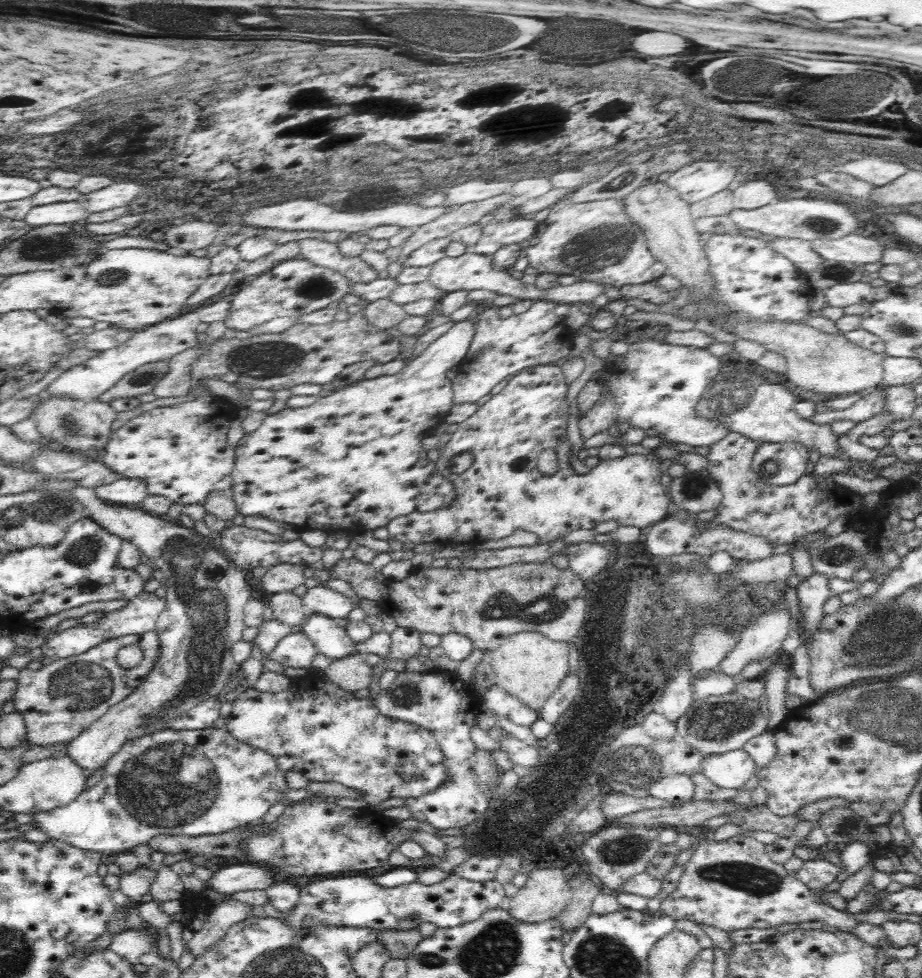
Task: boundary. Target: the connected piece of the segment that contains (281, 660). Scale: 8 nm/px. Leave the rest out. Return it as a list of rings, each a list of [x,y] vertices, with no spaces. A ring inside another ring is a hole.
[[[300,631],[290,633],[275,644],[271,652],[274,662],[290,668],[309,668],[310,662],[316,656],[314,643]]]

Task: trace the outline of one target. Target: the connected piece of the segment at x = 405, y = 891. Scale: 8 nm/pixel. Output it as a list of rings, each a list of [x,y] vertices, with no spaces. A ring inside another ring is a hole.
[[[450,873],[445,879],[430,885],[418,881],[404,882],[400,886],[382,888],[366,876],[326,878],[301,889],[300,898],[289,911],[287,923],[294,931],[308,930],[316,924],[336,924],[352,928],[391,928],[408,930],[418,927],[420,922],[432,922],[438,928],[452,928],[472,922],[483,912],[498,908],[506,896],[504,885],[496,880],[472,882]]]

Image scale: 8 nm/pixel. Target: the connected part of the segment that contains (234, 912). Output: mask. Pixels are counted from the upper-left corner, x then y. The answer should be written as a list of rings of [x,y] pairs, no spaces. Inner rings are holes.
[[[233,898],[220,902],[209,913],[201,929],[194,931],[193,938],[188,942],[192,956],[200,956],[202,950],[212,946],[214,942],[218,942],[218,938],[222,938],[228,928],[254,916],[252,914],[253,908],[254,906]]]

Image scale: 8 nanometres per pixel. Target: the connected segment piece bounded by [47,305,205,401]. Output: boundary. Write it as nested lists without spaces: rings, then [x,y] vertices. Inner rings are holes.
[[[202,305],[188,309],[188,312],[182,312],[174,320],[166,319],[158,324],[142,328],[140,332],[135,332],[134,336],[130,336],[124,344],[104,351],[99,356],[90,358],[74,369],[60,374],[47,386],[49,394],[61,394],[61,396],[76,398],[78,401],[92,401],[98,394],[104,394],[126,374],[137,370],[140,366],[160,360],[169,360],[176,354],[194,347],[197,343],[196,329],[201,323],[199,316],[204,307]]]

